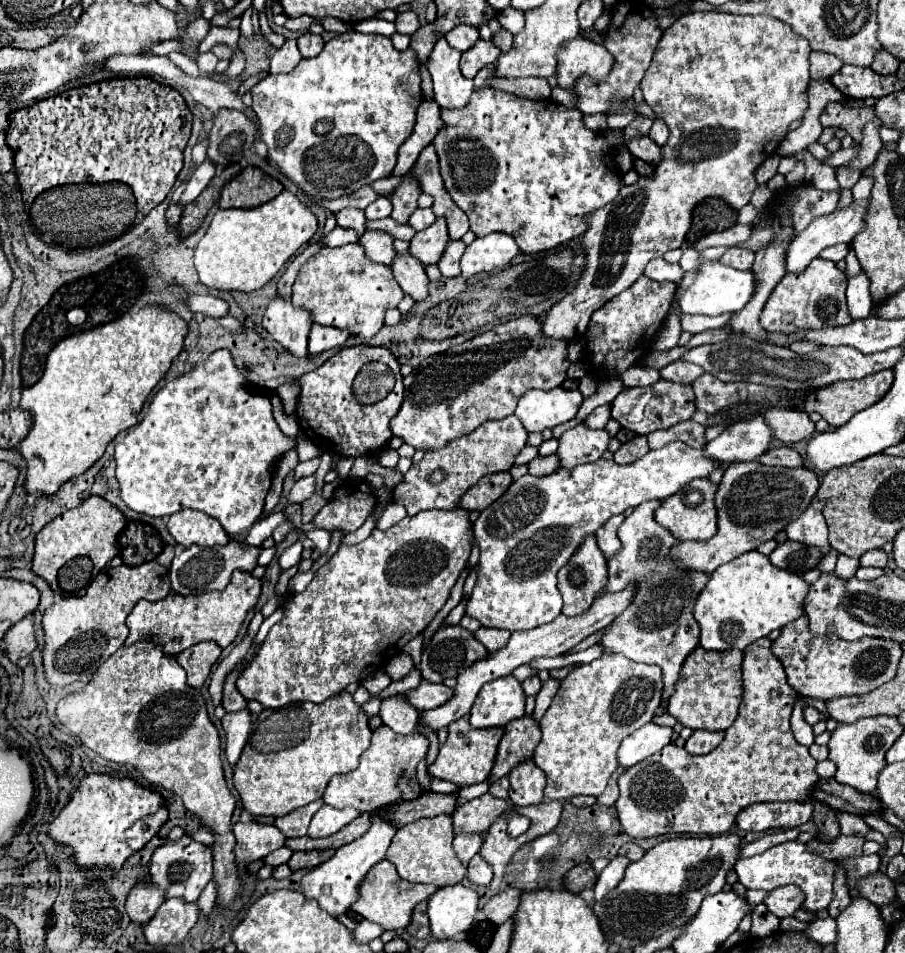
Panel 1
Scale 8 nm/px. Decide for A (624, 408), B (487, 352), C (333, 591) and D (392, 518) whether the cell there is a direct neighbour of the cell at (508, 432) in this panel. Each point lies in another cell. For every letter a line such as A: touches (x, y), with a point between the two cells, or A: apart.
A: apart
B: touches (469, 432)
C: touches (432, 509)
D: touches (400, 504)

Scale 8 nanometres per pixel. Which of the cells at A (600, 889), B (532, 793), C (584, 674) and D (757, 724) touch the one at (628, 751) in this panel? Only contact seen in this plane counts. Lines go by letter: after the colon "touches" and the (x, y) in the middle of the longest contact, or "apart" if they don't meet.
A: apart
B: apart
C: touches (627, 736)
D: touches (649, 755)

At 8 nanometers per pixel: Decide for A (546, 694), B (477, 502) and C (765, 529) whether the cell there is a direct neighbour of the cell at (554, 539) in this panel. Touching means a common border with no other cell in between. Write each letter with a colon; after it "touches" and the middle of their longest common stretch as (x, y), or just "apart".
A: apart
B: touches (498, 497)
C: touches (741, 462)

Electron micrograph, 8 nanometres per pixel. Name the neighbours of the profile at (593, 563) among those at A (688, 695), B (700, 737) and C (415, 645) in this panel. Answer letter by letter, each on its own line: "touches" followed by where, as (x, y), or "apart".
A: apart
B: apart
C: apart

